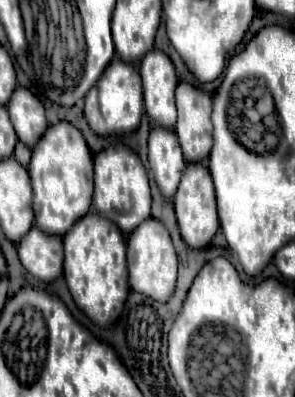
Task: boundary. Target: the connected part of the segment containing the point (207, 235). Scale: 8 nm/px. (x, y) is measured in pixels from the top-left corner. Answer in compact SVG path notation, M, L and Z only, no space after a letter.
M191 162L187 164L187 168L183 172L183 180L181 180L177 194L173 198L173 204L175 204L177 222L179 222L179 230L181 230L183 240L191 248L205 248L213 240L215 232L219 230L215 188L213 188L213 180L211 180L211 174L205 164L191 164Z

